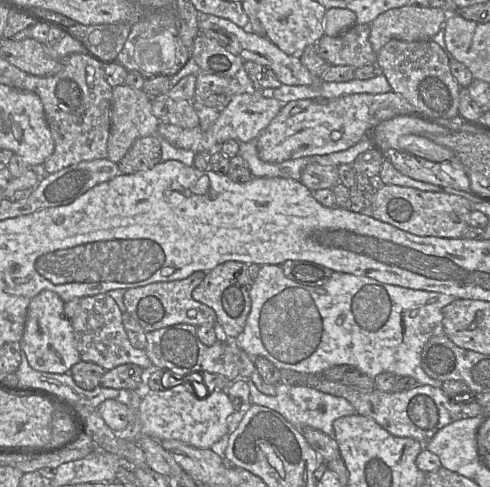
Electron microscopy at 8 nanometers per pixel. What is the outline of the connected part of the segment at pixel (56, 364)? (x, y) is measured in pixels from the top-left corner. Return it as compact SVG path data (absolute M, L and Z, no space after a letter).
M43 290L31 298L20 347L25 352L29 365L40 372L68 373L81 360L75 346L71 321L65 314L65 302L57 293Z

